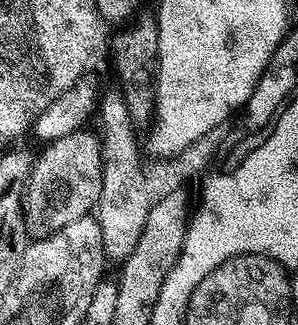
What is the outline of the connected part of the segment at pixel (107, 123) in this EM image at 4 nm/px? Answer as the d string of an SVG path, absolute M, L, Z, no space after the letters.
M120 87L113 88L100 95L97 117L101 122L101 186L100 202L96 207L96 217L100 222L104 248L108 255L117 254L119 258L133 252L135 243L142 234L143 226L149 217L153 200L149 198L151 187L146 180L145 160L139 152L136 121L131 118L124 93Z

